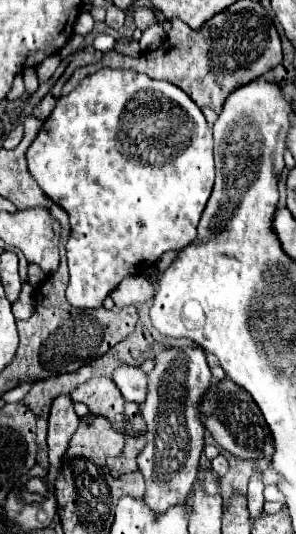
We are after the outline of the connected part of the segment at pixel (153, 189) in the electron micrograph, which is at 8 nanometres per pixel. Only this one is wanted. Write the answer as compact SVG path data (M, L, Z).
M102 68L90 76L86 76L68 96L58 98L56 108L52 114L44 120L44 126L40 128L36 140L28 148L28 170L32 178L38 182L42 192L58 206L62 206L70 216L72 234L66 244L66 256L68 256L68 268L70 268L70 284L66 290L66 300L74 308L100 308L104 298L126 278L144 274L154 262L160 260L160 256L168 250L180 252L196 238L196 226L200 222L200 214L212 194L214 186L214 154L212 154L214 138L212 128L208 126L202 110L196 106L196 102L182 92L178 86L162 80L152 80L146 74L134 72L134 70L114 70L114 68Z

